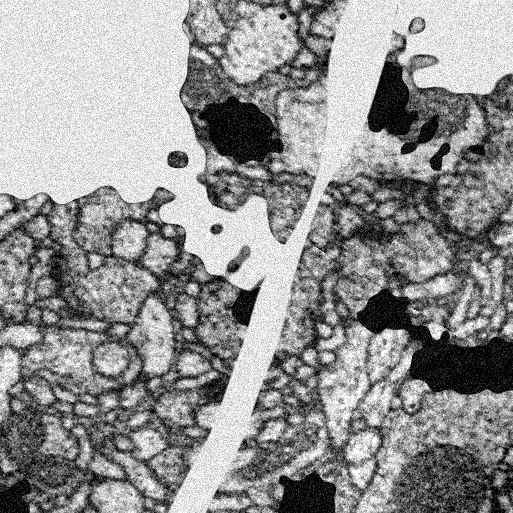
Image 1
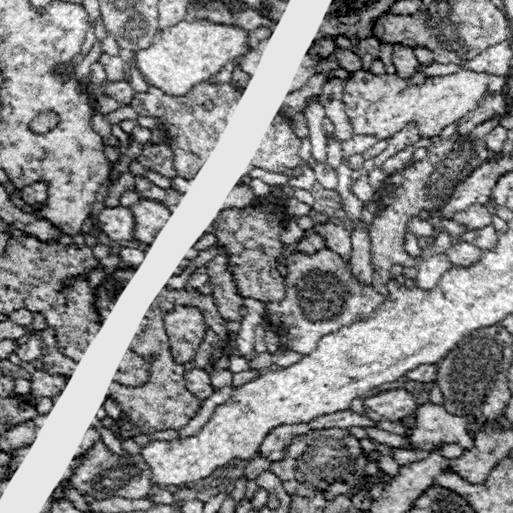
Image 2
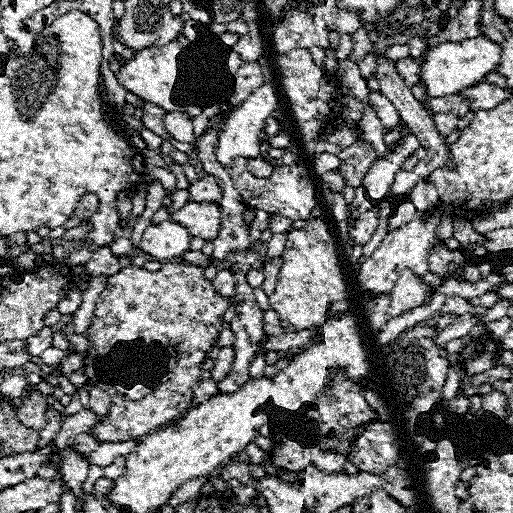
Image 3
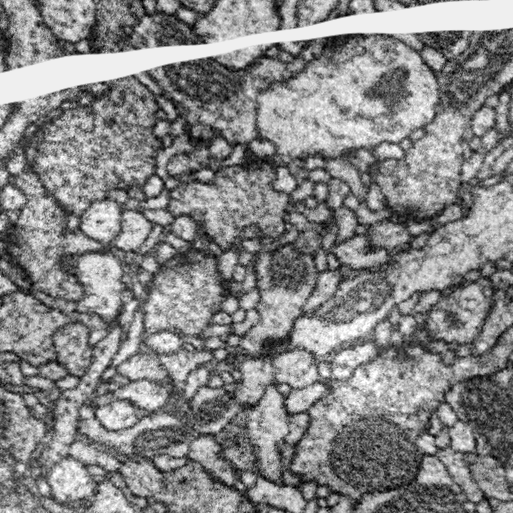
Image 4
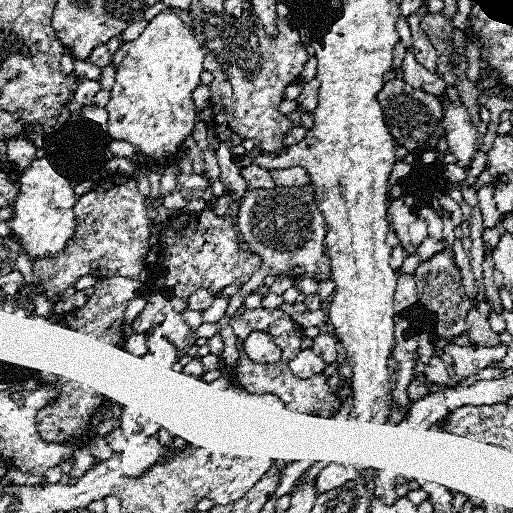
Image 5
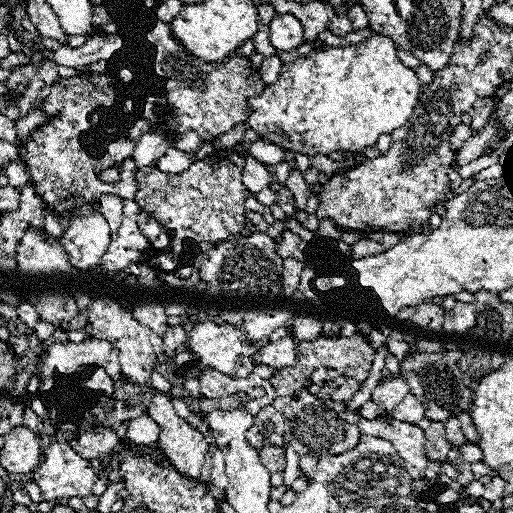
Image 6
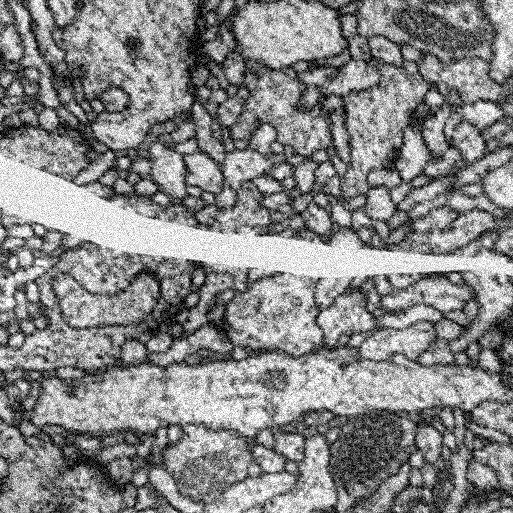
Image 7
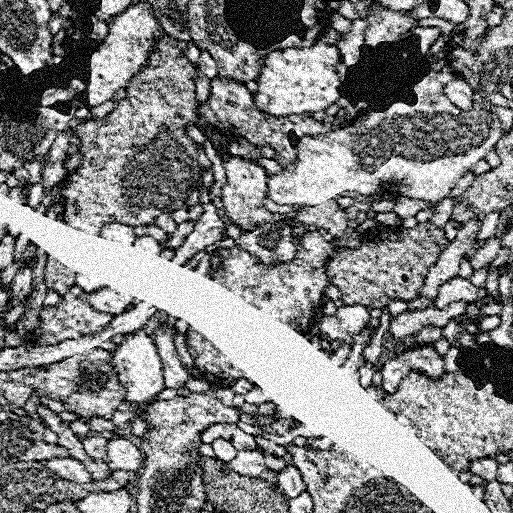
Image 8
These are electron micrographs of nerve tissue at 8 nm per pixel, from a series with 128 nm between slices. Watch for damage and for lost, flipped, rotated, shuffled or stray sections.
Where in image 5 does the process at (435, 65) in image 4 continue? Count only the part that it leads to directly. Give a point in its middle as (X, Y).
(133, 31)

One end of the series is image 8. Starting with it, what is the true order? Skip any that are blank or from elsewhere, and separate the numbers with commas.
8, 1, 4, 6, 5, 2, 7, 3

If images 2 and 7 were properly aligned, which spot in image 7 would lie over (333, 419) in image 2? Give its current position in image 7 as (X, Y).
(236, 438)

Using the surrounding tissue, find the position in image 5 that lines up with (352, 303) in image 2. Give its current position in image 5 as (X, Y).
(300, 199)

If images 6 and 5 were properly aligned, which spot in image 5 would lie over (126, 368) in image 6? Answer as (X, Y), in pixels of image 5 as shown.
(340, 408)

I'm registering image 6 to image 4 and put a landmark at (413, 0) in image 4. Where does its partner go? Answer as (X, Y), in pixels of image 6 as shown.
(405, 32)

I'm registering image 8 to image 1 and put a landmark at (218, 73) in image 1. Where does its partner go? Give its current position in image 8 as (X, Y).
(240, 104)

